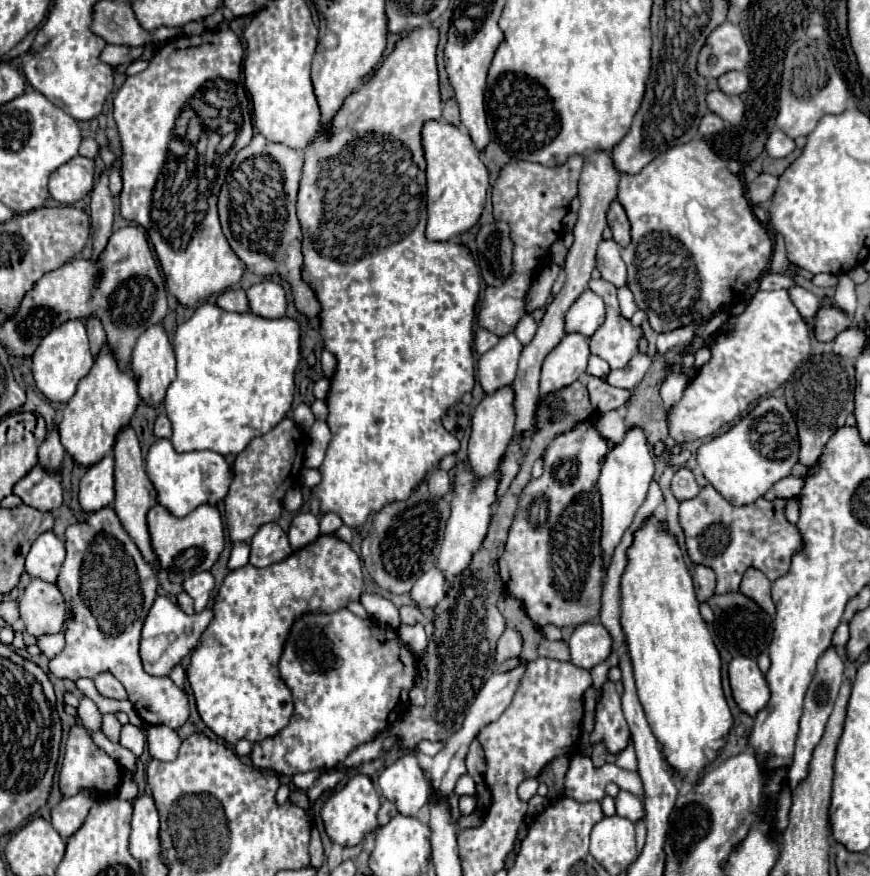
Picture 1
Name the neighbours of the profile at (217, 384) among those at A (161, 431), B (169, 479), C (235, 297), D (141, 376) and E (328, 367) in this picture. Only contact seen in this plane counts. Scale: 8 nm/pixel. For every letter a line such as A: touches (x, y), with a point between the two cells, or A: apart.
A: touches (170, 423)
B: touches (194, 450)
C: touches (230, 311)
D: touches (175, 369)
E: apart

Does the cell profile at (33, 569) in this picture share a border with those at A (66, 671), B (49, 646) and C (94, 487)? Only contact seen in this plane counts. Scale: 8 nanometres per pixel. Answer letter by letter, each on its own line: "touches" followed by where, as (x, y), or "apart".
A: touches (62, 562)
B: apart
C: apart

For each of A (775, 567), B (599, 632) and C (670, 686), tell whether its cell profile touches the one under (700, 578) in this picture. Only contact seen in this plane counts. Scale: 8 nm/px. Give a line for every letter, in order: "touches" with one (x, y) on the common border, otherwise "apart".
A: touches (713, 572)
B: apart
C: touches (694, 588)

